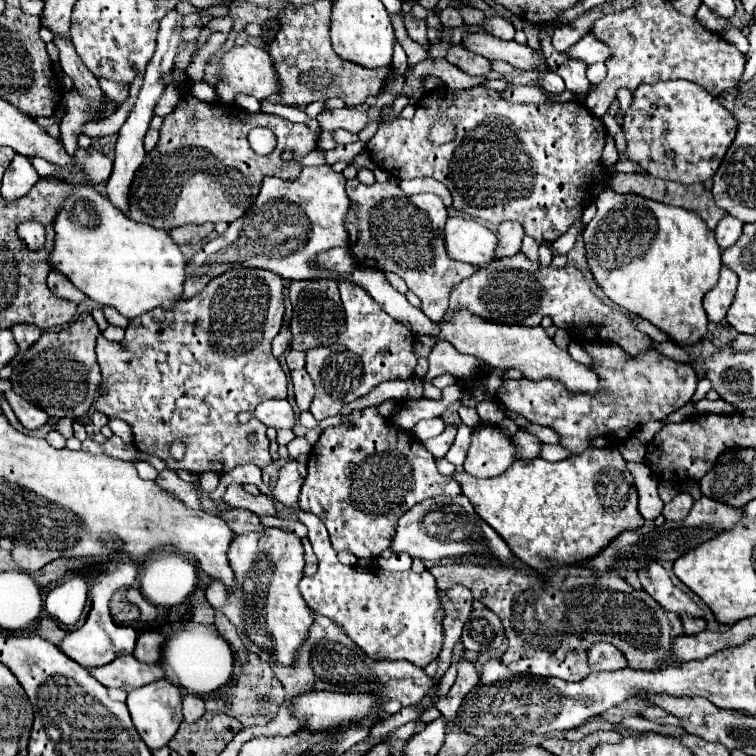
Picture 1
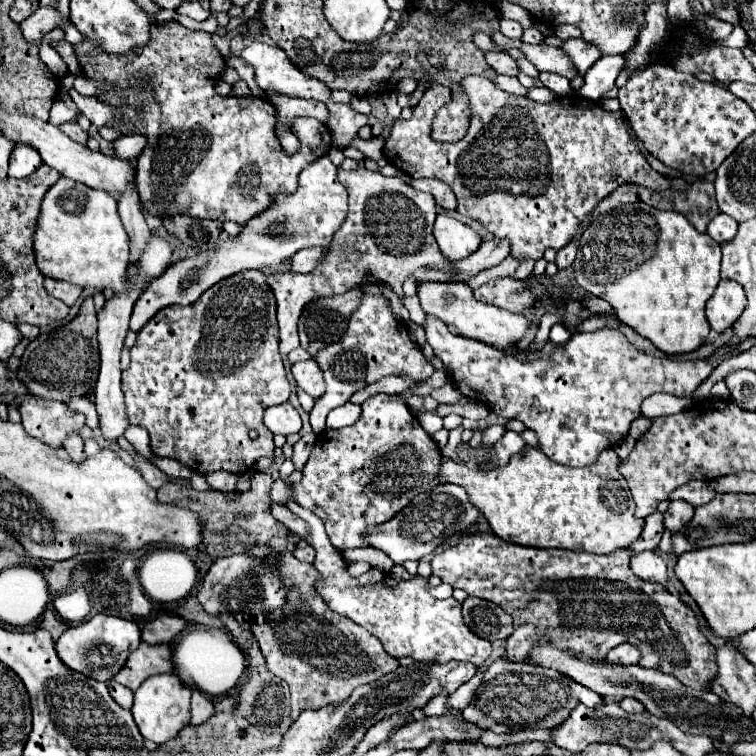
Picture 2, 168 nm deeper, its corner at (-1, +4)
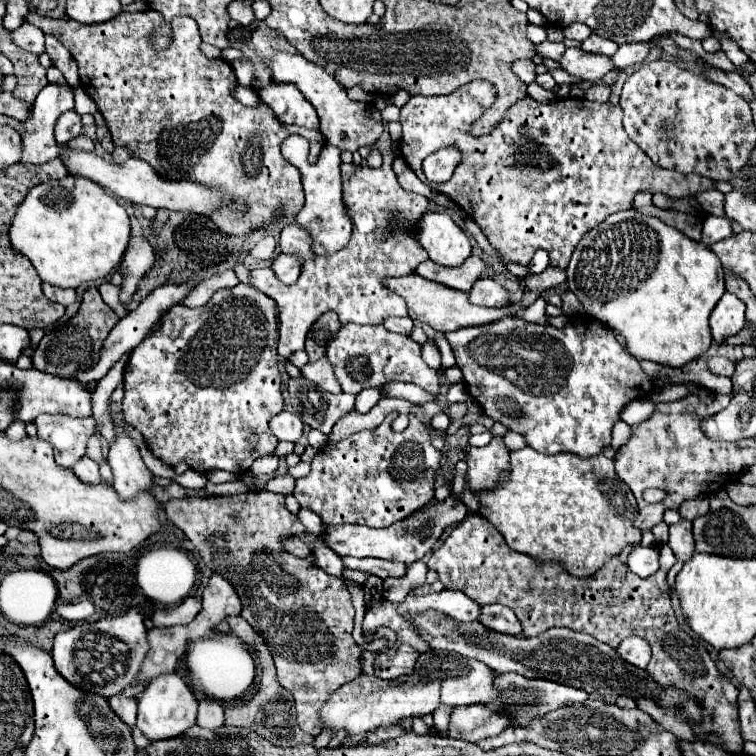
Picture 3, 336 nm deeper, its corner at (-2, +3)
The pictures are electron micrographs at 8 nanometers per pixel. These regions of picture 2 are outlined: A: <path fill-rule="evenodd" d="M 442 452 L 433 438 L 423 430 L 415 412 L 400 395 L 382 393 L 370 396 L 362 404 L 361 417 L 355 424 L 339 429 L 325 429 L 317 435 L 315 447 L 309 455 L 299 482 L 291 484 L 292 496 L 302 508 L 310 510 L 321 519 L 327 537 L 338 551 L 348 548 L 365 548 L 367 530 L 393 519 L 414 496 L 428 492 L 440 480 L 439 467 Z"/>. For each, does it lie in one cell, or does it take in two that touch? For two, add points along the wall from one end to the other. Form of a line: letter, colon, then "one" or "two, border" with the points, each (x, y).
A: one

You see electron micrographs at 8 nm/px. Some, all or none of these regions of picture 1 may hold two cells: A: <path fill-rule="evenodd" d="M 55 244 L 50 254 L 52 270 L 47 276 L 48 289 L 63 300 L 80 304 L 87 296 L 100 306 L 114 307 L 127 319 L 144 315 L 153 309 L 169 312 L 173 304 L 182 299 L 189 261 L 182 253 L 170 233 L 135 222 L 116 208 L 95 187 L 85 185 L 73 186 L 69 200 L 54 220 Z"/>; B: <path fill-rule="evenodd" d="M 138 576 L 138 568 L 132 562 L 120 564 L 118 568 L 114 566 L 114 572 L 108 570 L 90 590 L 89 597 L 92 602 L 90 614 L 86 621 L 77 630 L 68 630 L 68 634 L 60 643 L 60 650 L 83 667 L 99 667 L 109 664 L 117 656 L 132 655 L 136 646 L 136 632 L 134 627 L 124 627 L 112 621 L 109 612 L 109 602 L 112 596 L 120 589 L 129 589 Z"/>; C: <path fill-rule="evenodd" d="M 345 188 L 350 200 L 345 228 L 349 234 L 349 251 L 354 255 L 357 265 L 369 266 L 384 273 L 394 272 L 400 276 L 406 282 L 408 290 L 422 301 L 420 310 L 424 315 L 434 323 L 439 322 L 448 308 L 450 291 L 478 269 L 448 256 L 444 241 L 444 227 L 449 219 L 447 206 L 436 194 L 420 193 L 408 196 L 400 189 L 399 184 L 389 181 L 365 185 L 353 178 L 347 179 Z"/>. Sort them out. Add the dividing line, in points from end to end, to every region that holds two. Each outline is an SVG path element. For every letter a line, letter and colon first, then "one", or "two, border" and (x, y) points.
A: two, border (53, 269), (61, 271), (86, 296)
B: one
C: one

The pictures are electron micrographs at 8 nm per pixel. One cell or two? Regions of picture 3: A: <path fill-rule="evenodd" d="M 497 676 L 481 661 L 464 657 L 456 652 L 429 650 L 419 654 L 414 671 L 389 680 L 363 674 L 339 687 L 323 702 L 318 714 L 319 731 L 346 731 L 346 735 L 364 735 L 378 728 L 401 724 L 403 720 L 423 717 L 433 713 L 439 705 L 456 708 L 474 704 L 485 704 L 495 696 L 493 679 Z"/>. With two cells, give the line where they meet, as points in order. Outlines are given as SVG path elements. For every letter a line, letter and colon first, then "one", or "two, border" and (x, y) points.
A: one

